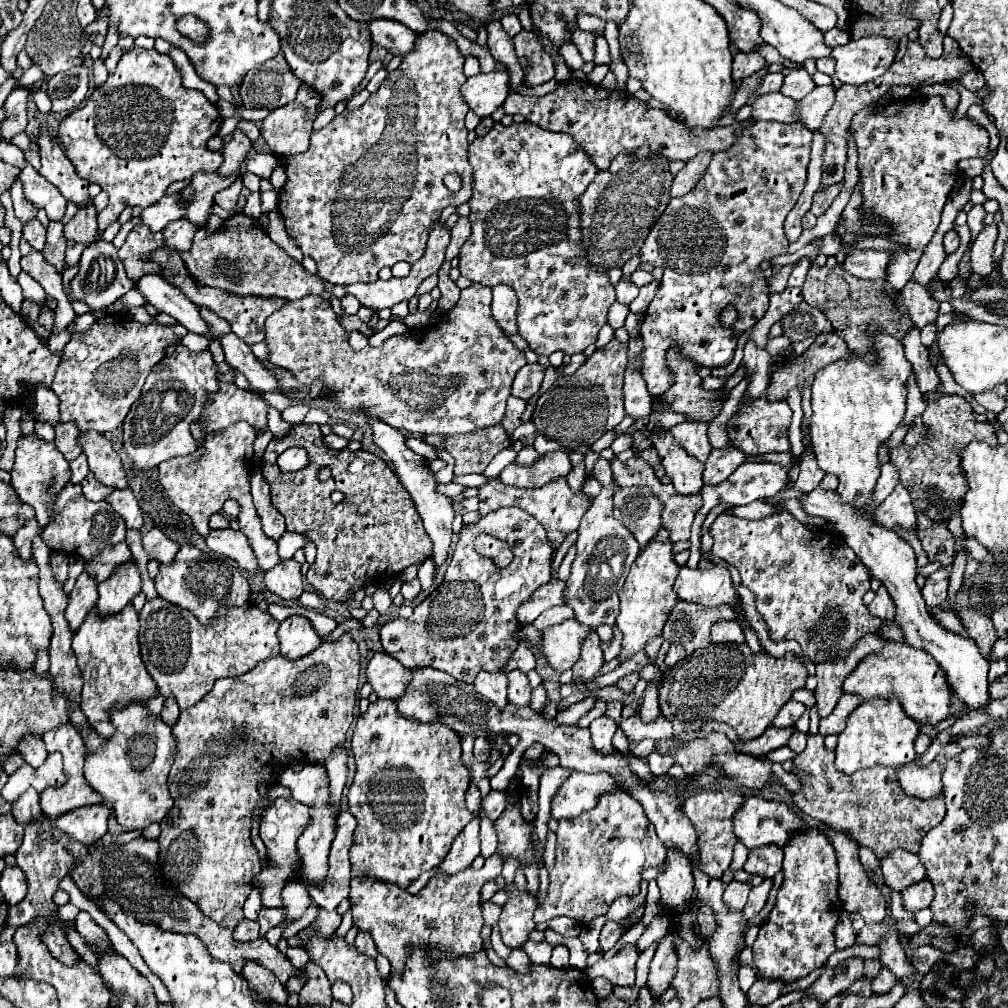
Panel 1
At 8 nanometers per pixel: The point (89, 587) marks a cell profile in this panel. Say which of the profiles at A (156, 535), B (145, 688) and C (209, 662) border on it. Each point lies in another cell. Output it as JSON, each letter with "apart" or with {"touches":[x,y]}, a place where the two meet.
{"A":"apart","B":{"touches":[85,619]},"C":"apart"}

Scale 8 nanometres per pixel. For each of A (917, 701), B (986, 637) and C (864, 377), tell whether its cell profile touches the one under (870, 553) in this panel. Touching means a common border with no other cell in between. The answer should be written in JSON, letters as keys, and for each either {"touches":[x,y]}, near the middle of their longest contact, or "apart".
{"A":{"touches":[935,660]},"B":{"touches":[976,645]},"C":{"touches":[844,502]}}

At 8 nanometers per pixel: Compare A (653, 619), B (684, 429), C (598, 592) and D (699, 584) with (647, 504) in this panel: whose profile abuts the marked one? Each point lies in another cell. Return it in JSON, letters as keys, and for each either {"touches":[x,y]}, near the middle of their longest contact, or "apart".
{"A":{"touches":[651,539]},"B":"apart","C":{"touches":[624,524]},"D":"apart"}

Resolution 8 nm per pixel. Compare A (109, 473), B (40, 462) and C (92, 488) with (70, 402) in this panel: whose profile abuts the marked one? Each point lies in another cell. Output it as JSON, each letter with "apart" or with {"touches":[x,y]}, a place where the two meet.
{"A":{"touches":[93,430]},"B":"apart","C":"apart"}

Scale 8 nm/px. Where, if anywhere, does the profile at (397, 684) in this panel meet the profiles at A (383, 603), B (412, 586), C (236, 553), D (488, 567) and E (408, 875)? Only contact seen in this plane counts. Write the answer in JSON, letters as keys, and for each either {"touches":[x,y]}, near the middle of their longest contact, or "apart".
{"A":"apart","B":"apart","C":"apart","D":{"touches":[396,658]},"E":{"touches":[386,698]}}

